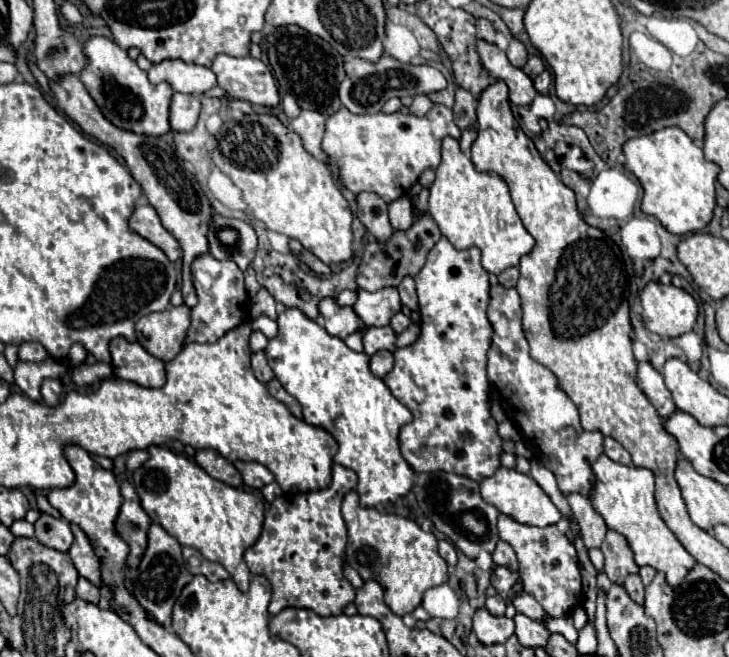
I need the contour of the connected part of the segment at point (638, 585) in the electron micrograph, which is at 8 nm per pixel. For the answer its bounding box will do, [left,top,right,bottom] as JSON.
[624,574,644,604]

